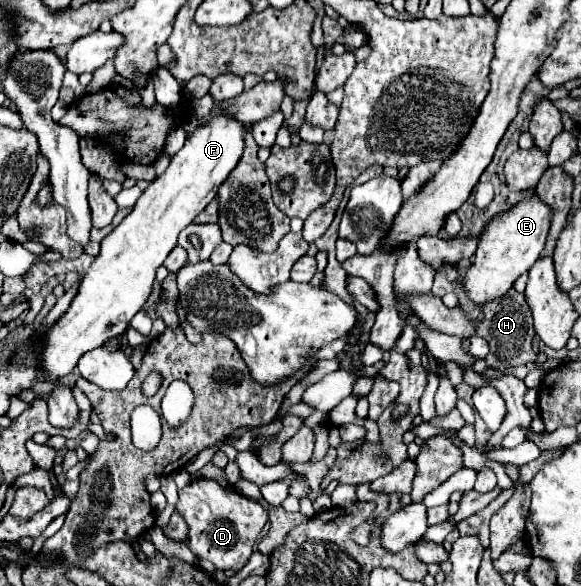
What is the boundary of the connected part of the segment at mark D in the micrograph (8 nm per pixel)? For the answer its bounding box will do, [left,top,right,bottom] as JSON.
[175,478,269,570]

